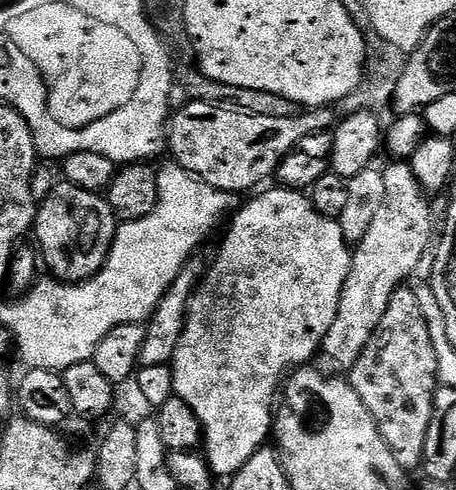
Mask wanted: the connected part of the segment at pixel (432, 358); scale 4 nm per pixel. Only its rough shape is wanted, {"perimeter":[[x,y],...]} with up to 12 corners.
{"perimeter":[[400,286],[349,367],[405,472],[423,464],[440,354]]}

